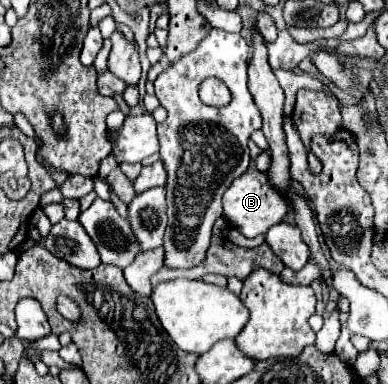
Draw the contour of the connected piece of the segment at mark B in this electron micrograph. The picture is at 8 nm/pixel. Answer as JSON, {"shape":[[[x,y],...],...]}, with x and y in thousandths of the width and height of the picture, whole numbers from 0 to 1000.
{"shape":[[[639,435],[634,451],[588,487],[572,523],[577,523],[577,570],[593,581],[593,591],[613,596],[629,617],[680,612],[701,586],[722,581],[747,544],[742,518],[691,477],[686,451],[670,451],[655,435]]]}

